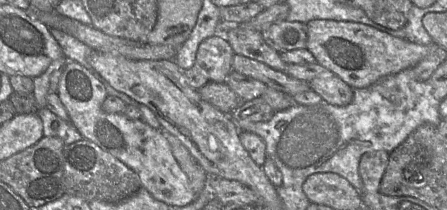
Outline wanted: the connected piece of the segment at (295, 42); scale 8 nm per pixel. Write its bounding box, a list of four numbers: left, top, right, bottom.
[261,20,307,53]

